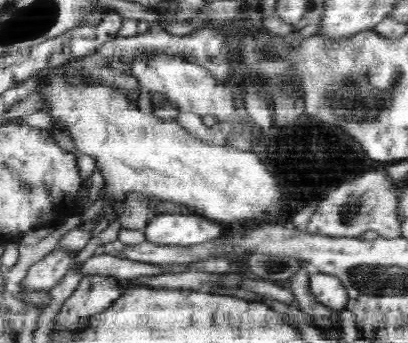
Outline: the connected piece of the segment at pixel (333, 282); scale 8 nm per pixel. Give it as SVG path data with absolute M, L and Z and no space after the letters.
M312 271L309 276L309 287L311 287L311 293L315 295L315 299L331 310L341 311L346 308L348 292L336 274Z

